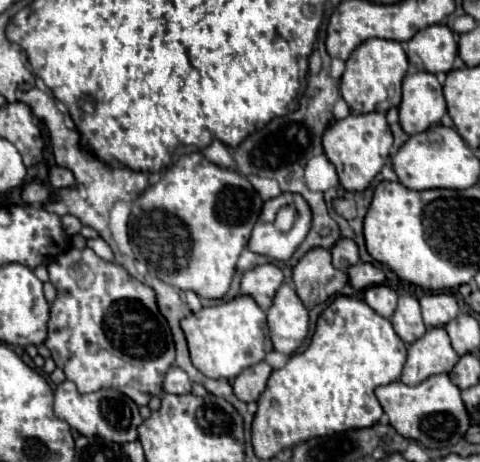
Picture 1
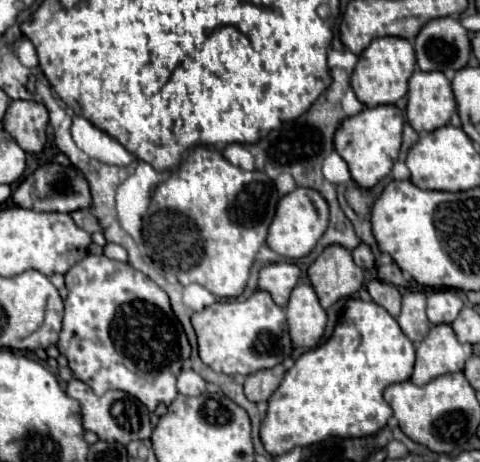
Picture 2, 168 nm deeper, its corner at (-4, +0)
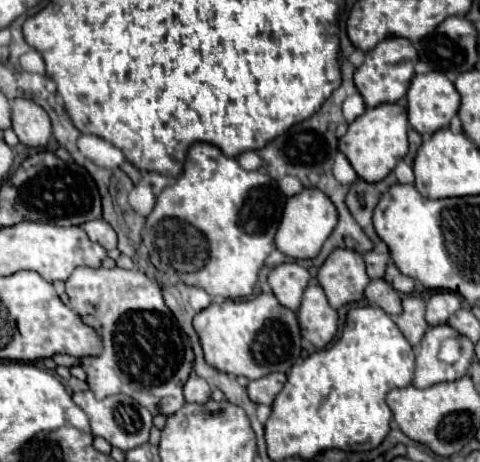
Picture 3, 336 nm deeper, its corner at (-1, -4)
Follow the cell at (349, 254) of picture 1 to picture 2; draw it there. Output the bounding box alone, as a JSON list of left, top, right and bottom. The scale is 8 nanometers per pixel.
[351,244,375,270]

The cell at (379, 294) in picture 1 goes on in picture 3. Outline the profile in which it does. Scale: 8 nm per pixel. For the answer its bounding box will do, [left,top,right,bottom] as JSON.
[366,280,402,316]

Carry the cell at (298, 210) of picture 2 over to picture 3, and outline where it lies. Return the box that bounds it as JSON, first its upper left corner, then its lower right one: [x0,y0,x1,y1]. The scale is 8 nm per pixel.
[276,188,338,260]

